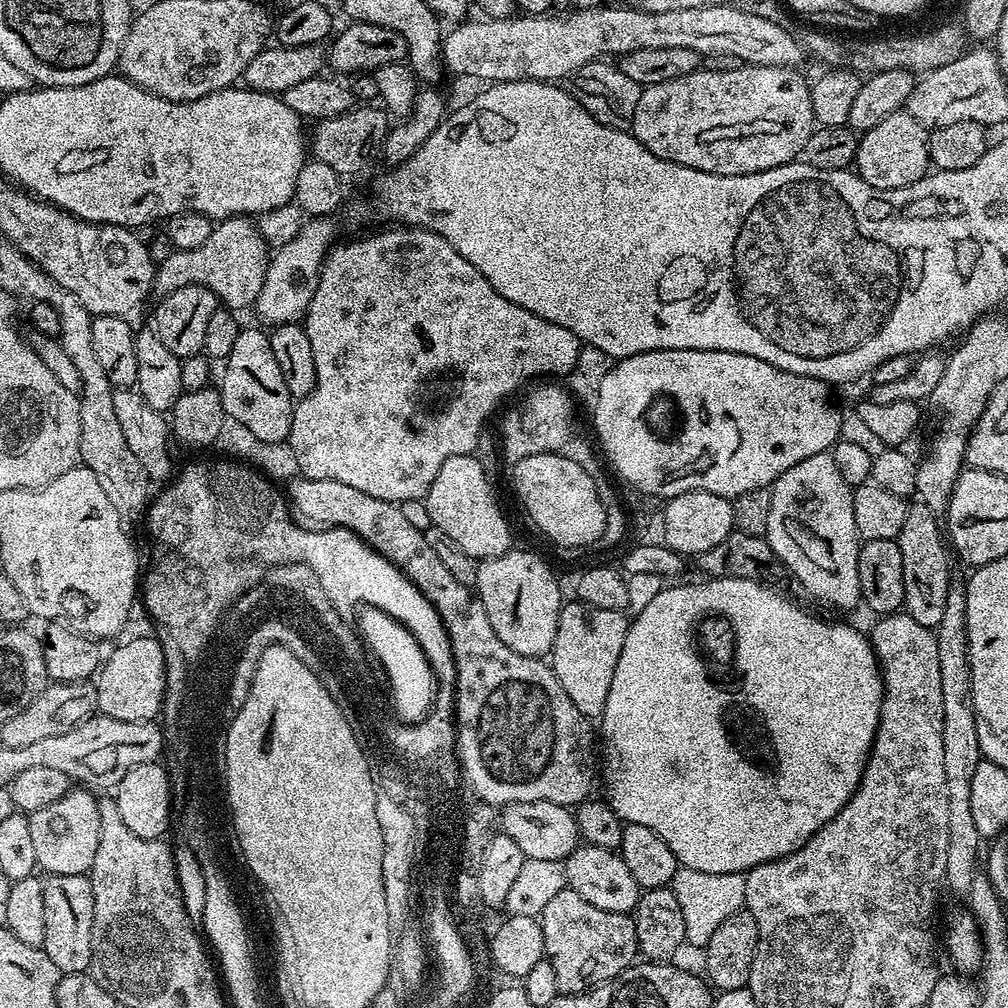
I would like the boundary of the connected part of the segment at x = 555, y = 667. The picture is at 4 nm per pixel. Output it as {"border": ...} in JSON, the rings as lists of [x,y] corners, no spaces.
{"border":[[[579,602],[565,603],[560,609],[558,630],[550,653],[550,667],[558,678],[566,698],[578,706],[582,715],[589,718],[603,717],[606,698],[610,698],[610,682],[614,682],[614,666],[626,643],[630,623],[624,612],[598,610],[598,606]]]}

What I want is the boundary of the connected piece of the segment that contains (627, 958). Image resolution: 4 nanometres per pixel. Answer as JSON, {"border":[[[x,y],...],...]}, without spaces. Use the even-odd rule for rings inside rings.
{"border":[[[570,887],[563,888],[538,917],[544,954],[554,966],[561,993],[586,992],[632,967],[638,956],[636,921],[629,913],[598,910]]]}

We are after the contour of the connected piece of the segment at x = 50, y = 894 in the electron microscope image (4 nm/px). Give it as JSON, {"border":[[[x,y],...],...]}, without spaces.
{"border":[[[49,875],[44,880],[42,903],[46,914],[43,950],[58,966],[61,974],[87,973],[92,966],[92,927],[94,926],[94,894],[87,875]]]}

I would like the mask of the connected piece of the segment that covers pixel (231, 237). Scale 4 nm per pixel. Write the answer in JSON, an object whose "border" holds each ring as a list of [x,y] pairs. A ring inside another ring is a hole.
{"border":[[[232,216],[219,221],[202,246],[194,246],[194,250],[173,250],[170,258],[159,261],[152,292],[163,298],[174,294],[174,290],[182,290],[182,286],[206,286],[225,309],[251,309],[258,294],[262,294],[269,261],[270,249],[255,223],[246,216]]]}

